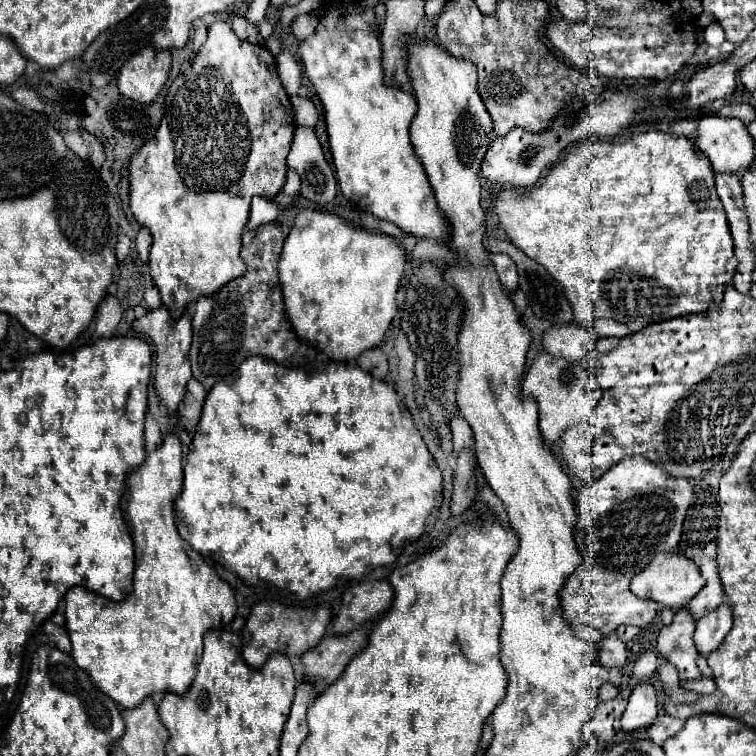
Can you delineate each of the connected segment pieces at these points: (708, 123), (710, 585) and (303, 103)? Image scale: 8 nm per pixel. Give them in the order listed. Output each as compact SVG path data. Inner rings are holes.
M701 116L697 126L697 148L705 152L713 164L715 174L739 174L751 166L755 158L755 140L747 132L745 124L739 118L721 118L721 116Z
M707 560L701 566L701 574L707 580L707 584L703 586L703 590L687 604L687 612L691 614L693 620L699 620L701 616L709 614L711 610L717 610L723 602L723 586L717 574L717 564L713 560Z
M295 96L295 98L291 98L291 104L295 106L293 110L295 110L295 122L297 124L309 126L309 128L313 128L317 124L317 108L309 98Z

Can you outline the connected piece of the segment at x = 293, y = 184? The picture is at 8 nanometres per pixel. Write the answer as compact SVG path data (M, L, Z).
M291 170L287 172L287 182L285 182L285 186L283 186L283 194L287 194L287 196L297 196L301 192L301 186L299 186L299 178L297 178L297 174L293 174Z

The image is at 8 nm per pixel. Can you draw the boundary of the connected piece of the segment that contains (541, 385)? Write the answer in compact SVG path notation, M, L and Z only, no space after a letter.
M545 350L539 352L537 358L533 360L529 372L523 378L521 390L523 394L533 396L537 400L539 428L545 442L555 442L569 426L587 420L601 398L601 388L595 382L595 378L591 378L589 370L585 370L577 362L561 360Z

